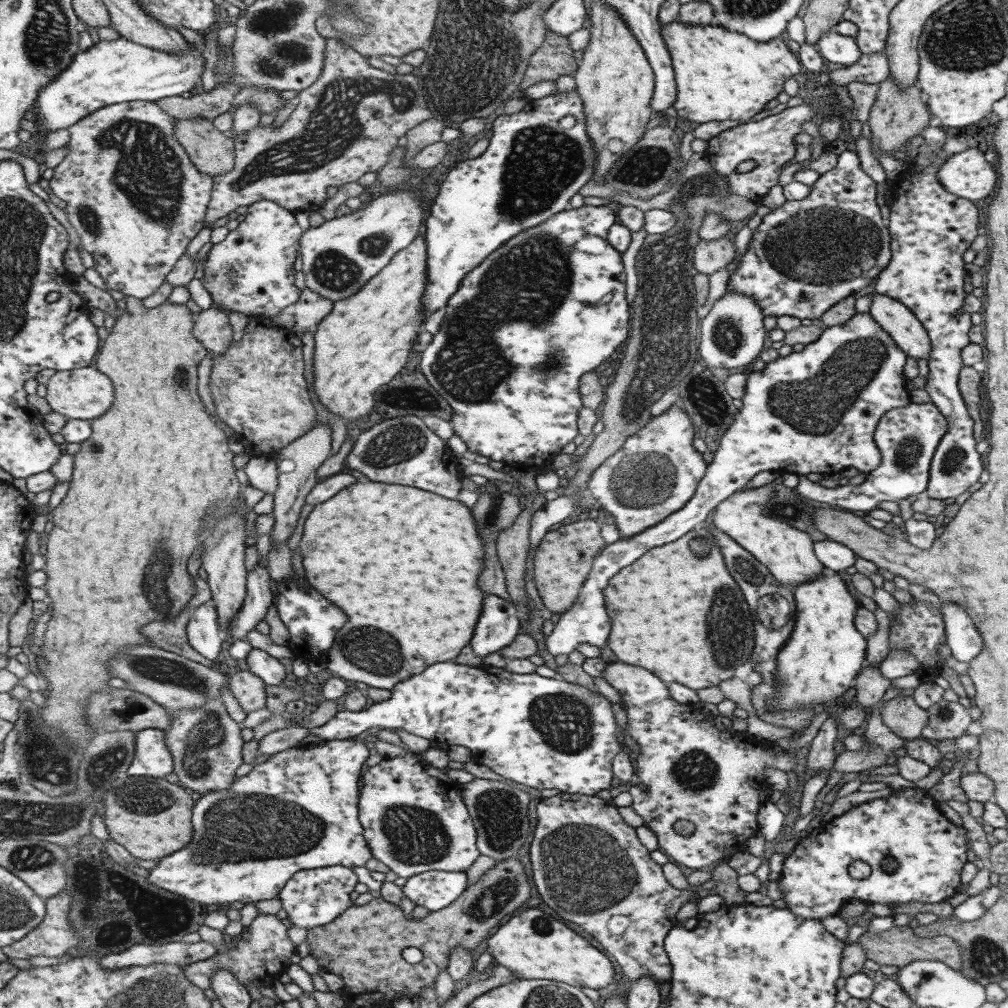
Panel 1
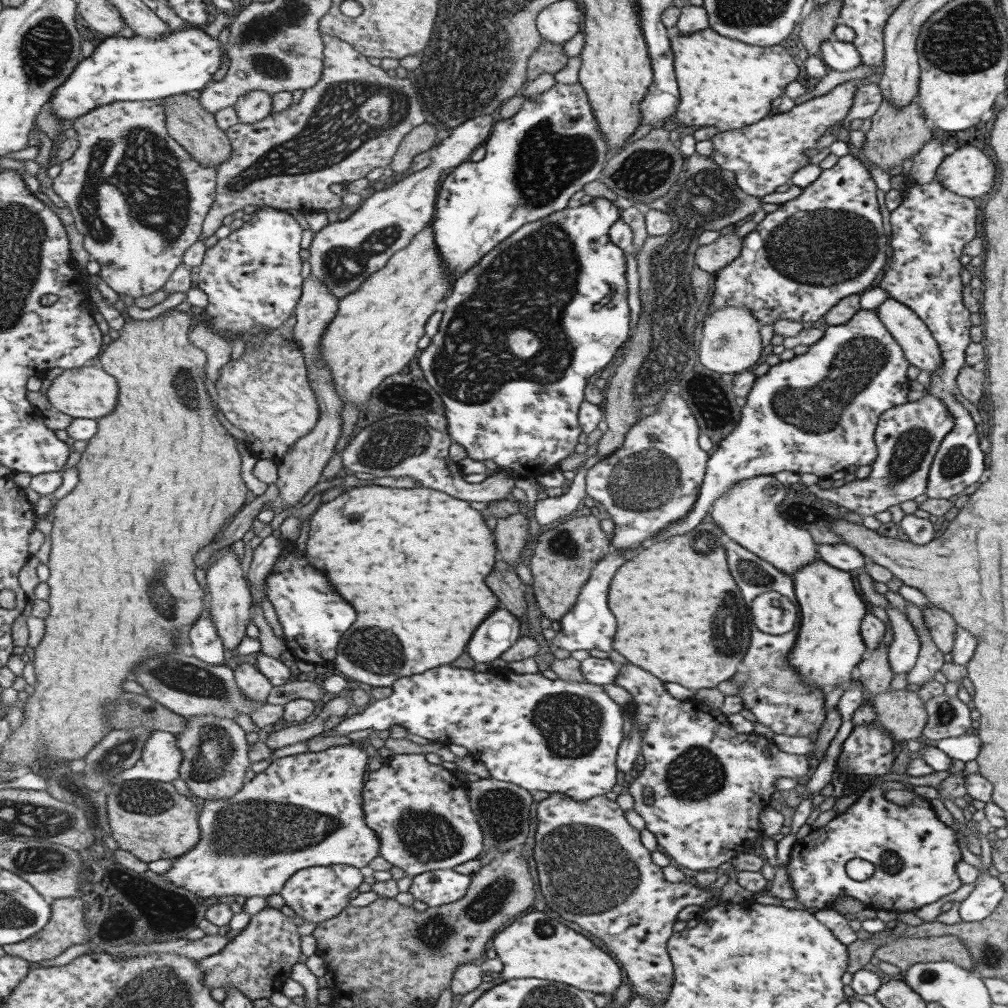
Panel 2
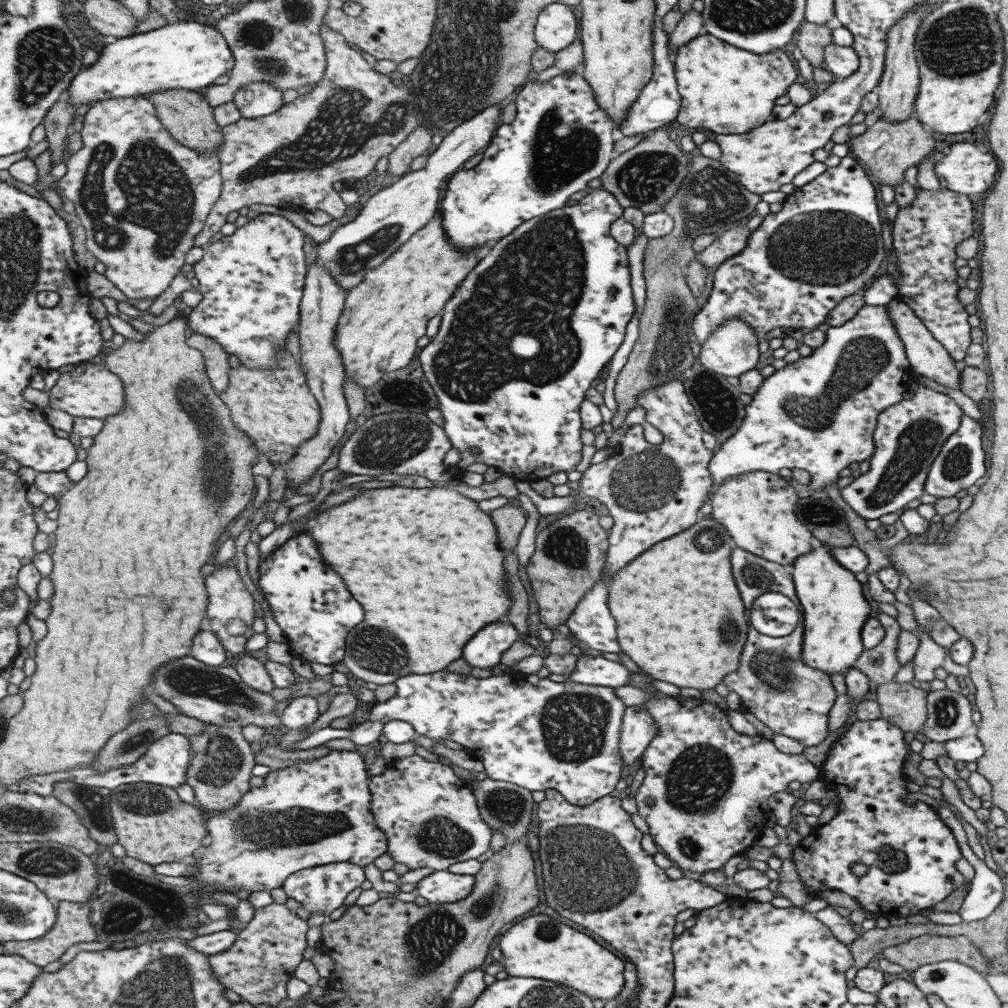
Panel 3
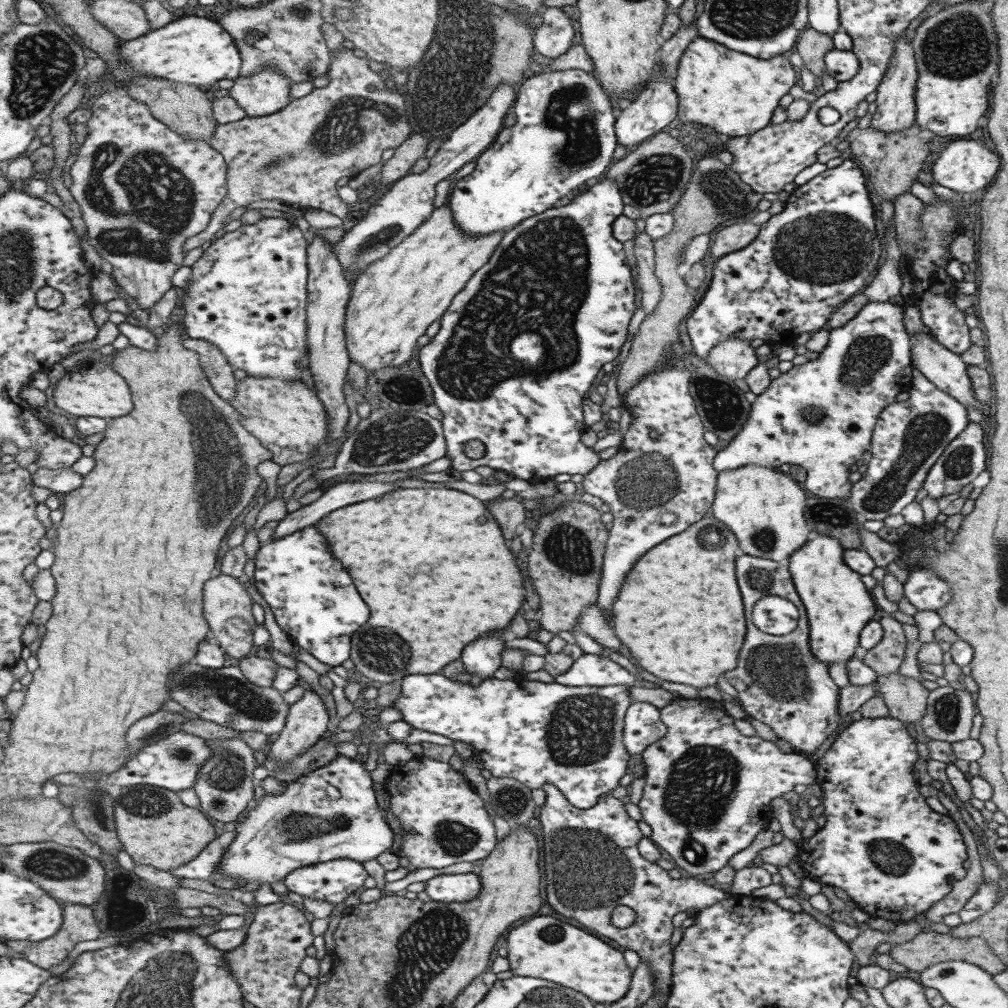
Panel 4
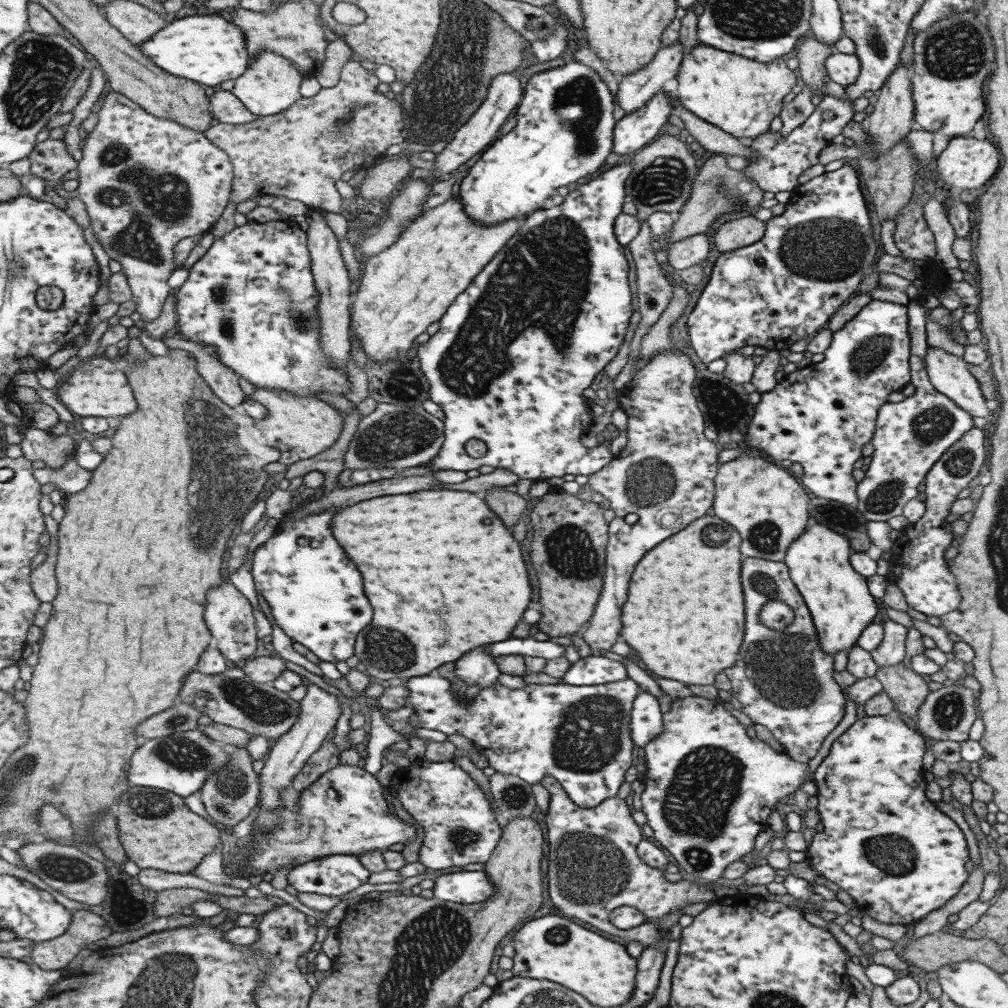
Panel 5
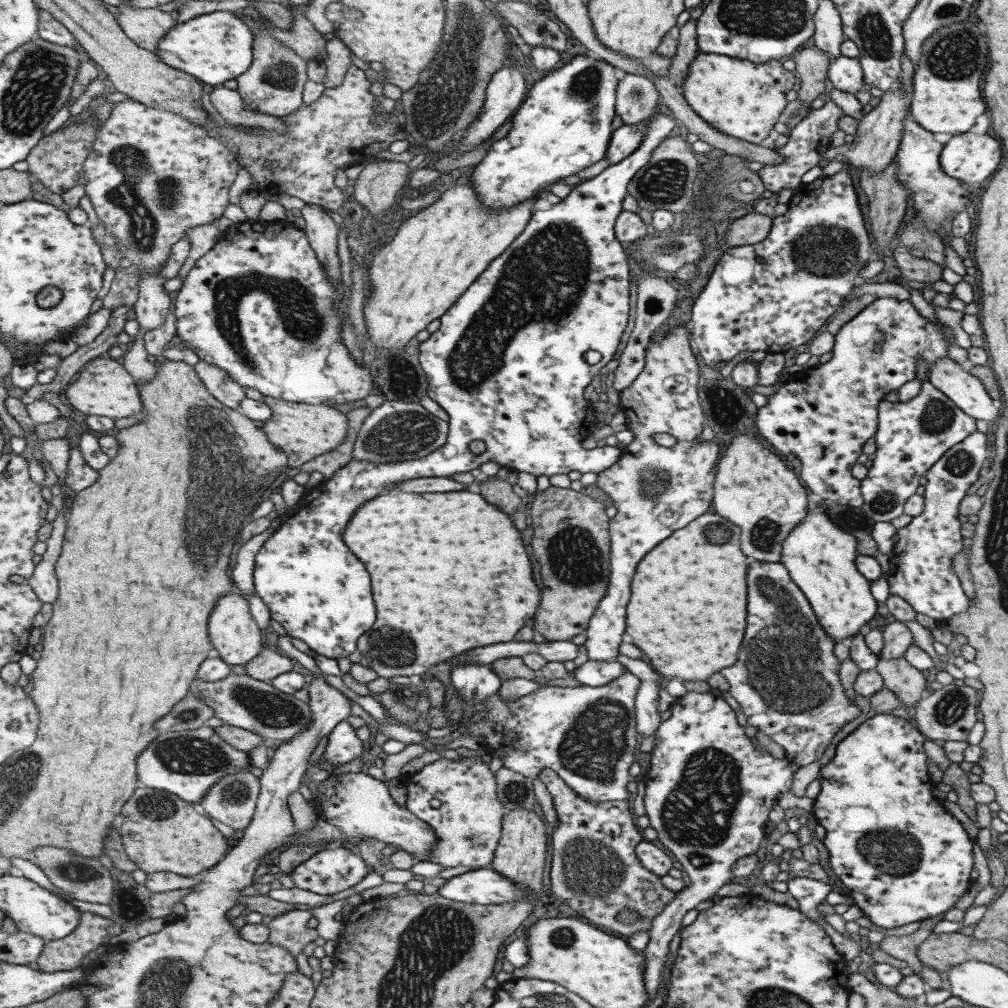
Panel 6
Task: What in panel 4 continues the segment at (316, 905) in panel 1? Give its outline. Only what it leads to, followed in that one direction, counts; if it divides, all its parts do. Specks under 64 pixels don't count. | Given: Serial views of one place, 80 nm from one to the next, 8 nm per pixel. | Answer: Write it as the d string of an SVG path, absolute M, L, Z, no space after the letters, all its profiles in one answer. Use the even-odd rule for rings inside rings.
M337 858L327 862L303 866L286 874L283 877L284 885L289 892L297 894L303 899L317 899L337 905L348 895L362 886L363 880L368 877L362 864L347 858Z

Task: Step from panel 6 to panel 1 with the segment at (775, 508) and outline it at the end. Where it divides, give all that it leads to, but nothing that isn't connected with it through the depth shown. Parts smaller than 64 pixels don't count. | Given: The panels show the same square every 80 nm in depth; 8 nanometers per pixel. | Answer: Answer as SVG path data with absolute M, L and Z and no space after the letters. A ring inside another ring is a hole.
M773 481L753 489L736 490L711 511L707 523L724 532L757 562L763 564L777 584L786 586L793 592L798 584L819 576L825 568L815 556L812 540L805 531L773 520L763 513L763 508L770 500L770 494L775 491L777 484Z

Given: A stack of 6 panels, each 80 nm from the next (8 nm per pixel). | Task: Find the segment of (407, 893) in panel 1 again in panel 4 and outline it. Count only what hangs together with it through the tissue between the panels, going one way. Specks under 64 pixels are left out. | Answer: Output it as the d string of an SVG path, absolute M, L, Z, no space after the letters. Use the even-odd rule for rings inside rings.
M477 873L439 874L424 882L423 892L435 902L463 903L479 896Z

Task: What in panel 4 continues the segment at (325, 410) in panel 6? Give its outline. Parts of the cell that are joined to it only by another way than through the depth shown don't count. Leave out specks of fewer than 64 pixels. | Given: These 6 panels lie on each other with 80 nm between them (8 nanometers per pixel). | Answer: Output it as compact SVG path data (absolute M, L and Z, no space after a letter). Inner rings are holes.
M246 375L236 380L234 397L231 397L228 403L237 409L239 414L242 414L241 423L246 431L271 453L271 462L279 465L302 462L305 458L313 456L316 448L326 442L327 413L315 393L307 389L300 380L284 381L267 377L255 379L254 376Z

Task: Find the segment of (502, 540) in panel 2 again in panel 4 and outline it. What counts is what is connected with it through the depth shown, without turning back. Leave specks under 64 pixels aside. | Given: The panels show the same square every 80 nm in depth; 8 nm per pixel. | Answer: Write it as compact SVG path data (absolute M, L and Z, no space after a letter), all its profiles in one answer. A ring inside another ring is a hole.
M516 497L493 501L489 506L489 512L495 518L495 522L499 524L505 540L511 540L513 536L517 535L522 527L523 519L526 517L523 514L523 505L517 501Z

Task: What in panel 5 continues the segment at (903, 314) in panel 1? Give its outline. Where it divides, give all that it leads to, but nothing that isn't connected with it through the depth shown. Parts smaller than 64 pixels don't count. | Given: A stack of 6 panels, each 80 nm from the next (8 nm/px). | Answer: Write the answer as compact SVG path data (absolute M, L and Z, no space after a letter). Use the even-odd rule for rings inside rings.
M927 346L922 358L931 386L971 417L988 420L991 410L979 390L979 383L970 375L966 362L937 347Z

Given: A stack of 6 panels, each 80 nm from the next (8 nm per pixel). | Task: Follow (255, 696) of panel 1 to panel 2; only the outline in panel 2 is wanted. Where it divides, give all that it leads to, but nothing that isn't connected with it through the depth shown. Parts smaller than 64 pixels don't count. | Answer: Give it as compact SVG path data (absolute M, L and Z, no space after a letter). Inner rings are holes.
M241 659L237 664L234 676L239 689L243 690L243 694L246 694L247 701L257 701L261 705L266 704L266 698L272 685L263 674L255 669L255 666Z

